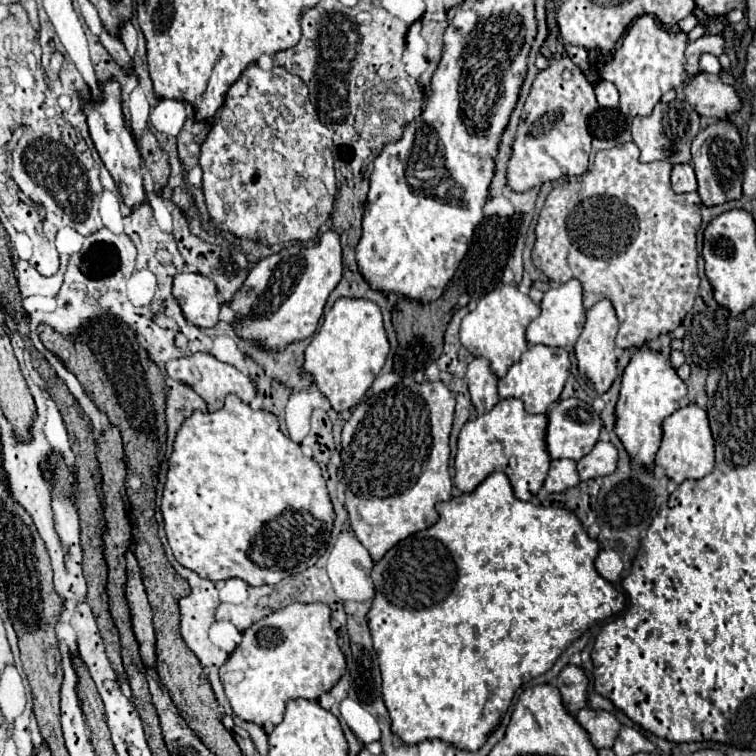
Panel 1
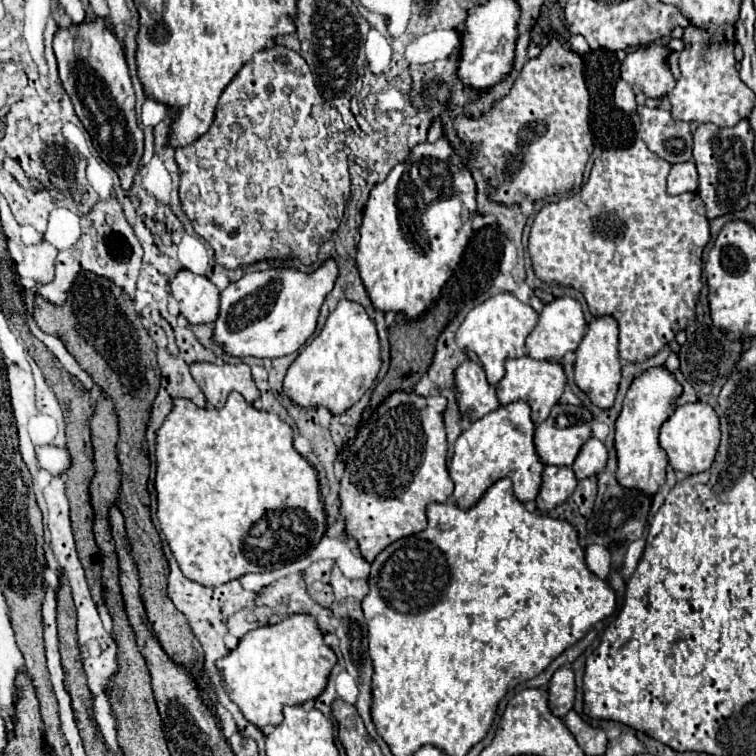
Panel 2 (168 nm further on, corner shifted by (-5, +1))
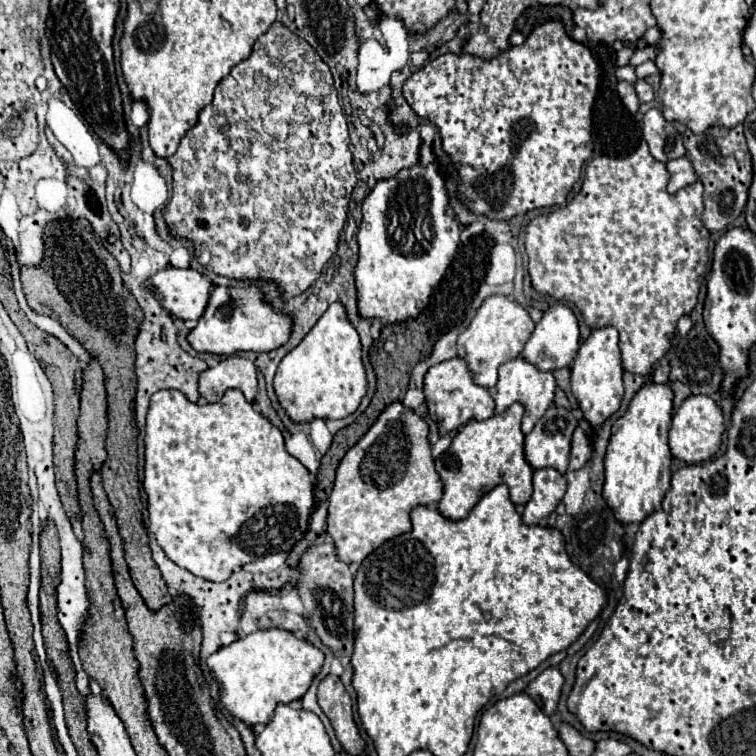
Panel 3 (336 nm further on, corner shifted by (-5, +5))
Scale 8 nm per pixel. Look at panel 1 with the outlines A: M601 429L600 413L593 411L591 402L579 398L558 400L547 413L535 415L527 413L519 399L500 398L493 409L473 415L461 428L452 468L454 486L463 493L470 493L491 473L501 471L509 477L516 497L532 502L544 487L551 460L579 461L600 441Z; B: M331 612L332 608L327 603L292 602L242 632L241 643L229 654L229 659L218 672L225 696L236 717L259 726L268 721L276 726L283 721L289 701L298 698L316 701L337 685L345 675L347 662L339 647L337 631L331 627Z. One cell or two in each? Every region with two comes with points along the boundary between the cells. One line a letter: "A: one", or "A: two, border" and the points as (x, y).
A: two, border (547, 413), (546, 450), (551, 459)
B: one

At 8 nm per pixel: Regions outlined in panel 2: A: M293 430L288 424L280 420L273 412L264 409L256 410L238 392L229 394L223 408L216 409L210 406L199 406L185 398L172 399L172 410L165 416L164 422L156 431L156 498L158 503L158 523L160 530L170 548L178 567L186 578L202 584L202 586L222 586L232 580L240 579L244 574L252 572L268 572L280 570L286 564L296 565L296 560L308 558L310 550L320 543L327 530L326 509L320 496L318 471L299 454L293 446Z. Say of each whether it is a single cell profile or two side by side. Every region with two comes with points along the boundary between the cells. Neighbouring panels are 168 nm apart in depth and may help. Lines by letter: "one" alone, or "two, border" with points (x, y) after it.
A: one

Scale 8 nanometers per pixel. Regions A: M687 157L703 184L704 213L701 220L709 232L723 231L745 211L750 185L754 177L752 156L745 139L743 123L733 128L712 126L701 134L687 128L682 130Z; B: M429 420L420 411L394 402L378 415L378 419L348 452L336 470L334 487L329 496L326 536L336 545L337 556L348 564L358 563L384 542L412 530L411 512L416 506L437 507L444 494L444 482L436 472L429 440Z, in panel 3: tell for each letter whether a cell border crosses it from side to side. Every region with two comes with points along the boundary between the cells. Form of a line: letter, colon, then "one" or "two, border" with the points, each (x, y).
A: one
B: one

